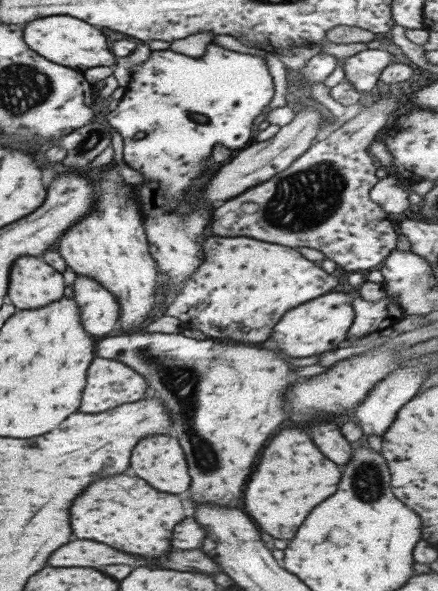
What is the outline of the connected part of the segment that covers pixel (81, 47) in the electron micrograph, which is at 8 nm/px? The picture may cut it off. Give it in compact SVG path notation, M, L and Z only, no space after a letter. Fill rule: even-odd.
M46 16L31 20L22 26L22 41L42 58L80 72L92 66L114 66L116 62L108 52L106 38L94 26L72 16Z

